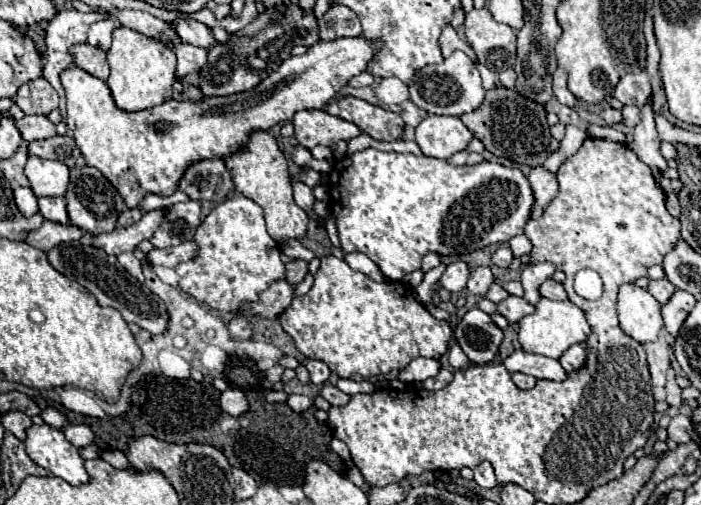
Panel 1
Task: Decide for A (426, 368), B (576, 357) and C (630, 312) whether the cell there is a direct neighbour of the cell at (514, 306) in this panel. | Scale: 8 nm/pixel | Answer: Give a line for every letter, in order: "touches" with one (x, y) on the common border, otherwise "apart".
A: apart
B: apart
C: apart

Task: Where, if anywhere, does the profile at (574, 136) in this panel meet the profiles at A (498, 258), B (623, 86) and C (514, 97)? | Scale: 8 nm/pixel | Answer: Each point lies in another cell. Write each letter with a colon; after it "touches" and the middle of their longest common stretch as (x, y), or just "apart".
A: apart
B: apart
C: touches (551, 153)

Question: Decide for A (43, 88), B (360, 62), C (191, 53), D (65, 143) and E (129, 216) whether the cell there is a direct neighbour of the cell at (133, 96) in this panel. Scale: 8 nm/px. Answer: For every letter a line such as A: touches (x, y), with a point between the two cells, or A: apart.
A: apart
B: touches (128, 110)
C: touches (176, 63)
D: apart
E: apart

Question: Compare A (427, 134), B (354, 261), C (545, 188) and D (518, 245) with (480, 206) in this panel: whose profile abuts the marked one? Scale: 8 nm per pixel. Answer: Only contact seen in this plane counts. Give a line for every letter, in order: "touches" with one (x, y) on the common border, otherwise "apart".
A: touches (435, 157)
B: touches (372, 261)
C: touches (533, 195)
D: touches (514, 236)

